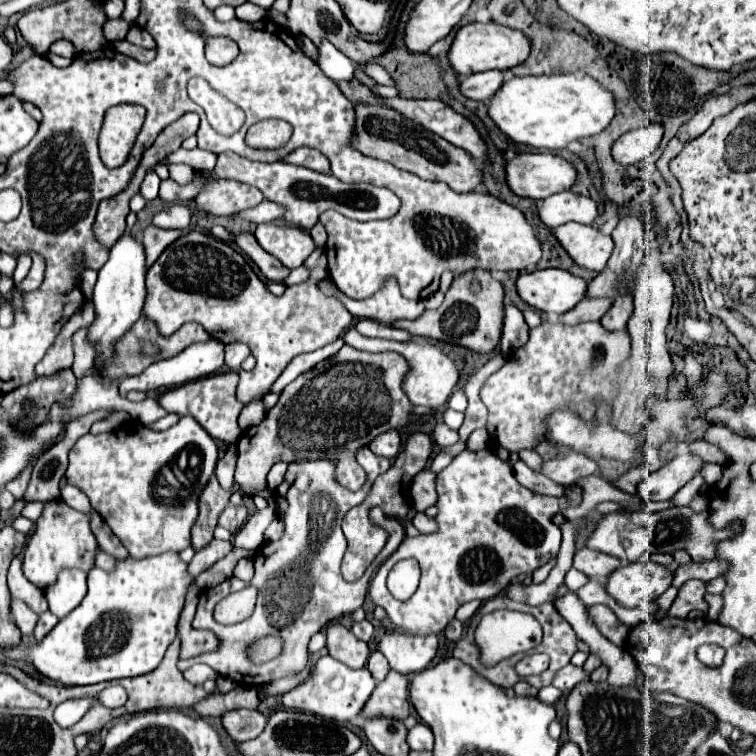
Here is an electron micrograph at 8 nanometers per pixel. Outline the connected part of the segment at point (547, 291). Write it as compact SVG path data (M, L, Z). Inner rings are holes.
M534 270L516 282L520 298L536 310L564 314L586 300L588 282L566 270Z

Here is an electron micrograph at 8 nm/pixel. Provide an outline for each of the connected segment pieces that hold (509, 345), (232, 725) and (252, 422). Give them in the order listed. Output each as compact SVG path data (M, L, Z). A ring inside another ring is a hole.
M510 296L504 300L504 328L502 328L502 352L512 354L516 346L528 340L528 324L524 322L522 312L512 304Z
M240 708L224 714L222 724L236 742L246 742L256 738L266 728L266 718L258 710Z
M256 398L254 402L250 402L248 406L244 406L242 414L240 414L240 428L248 430L250 426L256 426L260 420L264 420L266 416L266 406L262 402L262 398Z

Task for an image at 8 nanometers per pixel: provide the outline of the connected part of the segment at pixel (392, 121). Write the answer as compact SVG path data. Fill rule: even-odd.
M380 102L354 104L354 110L356 124L352 134L352 148L356 148L358 152L396 164L400 170L408 170L424 180L446 182L456 192L476 192L484 186L482 170L474 164L472 156L466 150L444 142L444 138L432 134L424 126L418 126L414 120L402 116L394 108L384 104L380 106Z

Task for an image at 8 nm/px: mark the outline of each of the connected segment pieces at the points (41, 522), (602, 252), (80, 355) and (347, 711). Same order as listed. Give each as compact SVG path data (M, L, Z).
M60 500L46 502L42 516L36 520L36 530L28 538L28 544L24 548L24 576L38 588L44 588L56 580L56 574L62 568L80 568L88 572L94 566L96 546L98 542L92 534L88 514L72 510L66 502Z
M570 222L558 226L554 234L576 264L596 272L602 272L606 268L606 262L614 250L614 240L602 234L598 228Z
M78 330L74 334L74 352L76 352L76 358L74 358L74 366L72 366L72 372L76 378L84 378L90 368L92 368L92 360L94 360L94 352L96 348L88 342L88 330Z
M320 656L312 676L304 684L294 688L292 692L284 694L280 702L282 702L282 706L286 706L290 710L312 712L312 714L320 714L330 720L348 720L350 722L360 716L360 710L368 702L374 688L376 688L376 682L374 682L372 674L368 672L368 668L352 670L346 664L334 660L332 656Z

